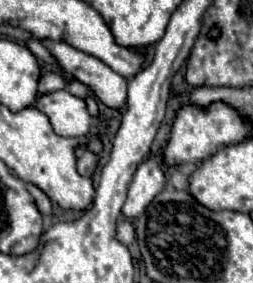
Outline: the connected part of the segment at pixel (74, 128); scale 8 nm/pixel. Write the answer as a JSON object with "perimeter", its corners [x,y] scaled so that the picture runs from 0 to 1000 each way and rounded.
{"perimeter":[[[265,318],[154,339],[138,375],[194,410],[202,445],[233,481],[336,481],[368,459],[368,410],[352,403],[336,353]]]}

